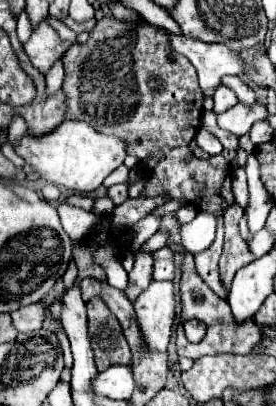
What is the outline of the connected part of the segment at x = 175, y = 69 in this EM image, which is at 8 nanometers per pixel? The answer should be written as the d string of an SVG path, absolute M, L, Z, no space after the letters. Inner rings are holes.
M105 16L89 32L85 44L75 44L65 52L63 66L63 90L67 94L65 120L83 120L101 134L113 134L125 140L127 154L139 162L161 154L161 160L149 170L151 176L145 180L141 196L157 198L165 194L169 200L181 200L183 204L193 204L197 210L217 216L217 238L207 252L195 254L195 266L207 286L219 298L227 300L229 290L219 278L217 262L223 246L223 212L233 204L233 170L221 154L200 159L189 150L191 136L197 134L203 112L203 92L191 62L181 54L173 54L165 34L145 20L127 24ZM151 76L159 80L165 78L165 86L151 92Z

